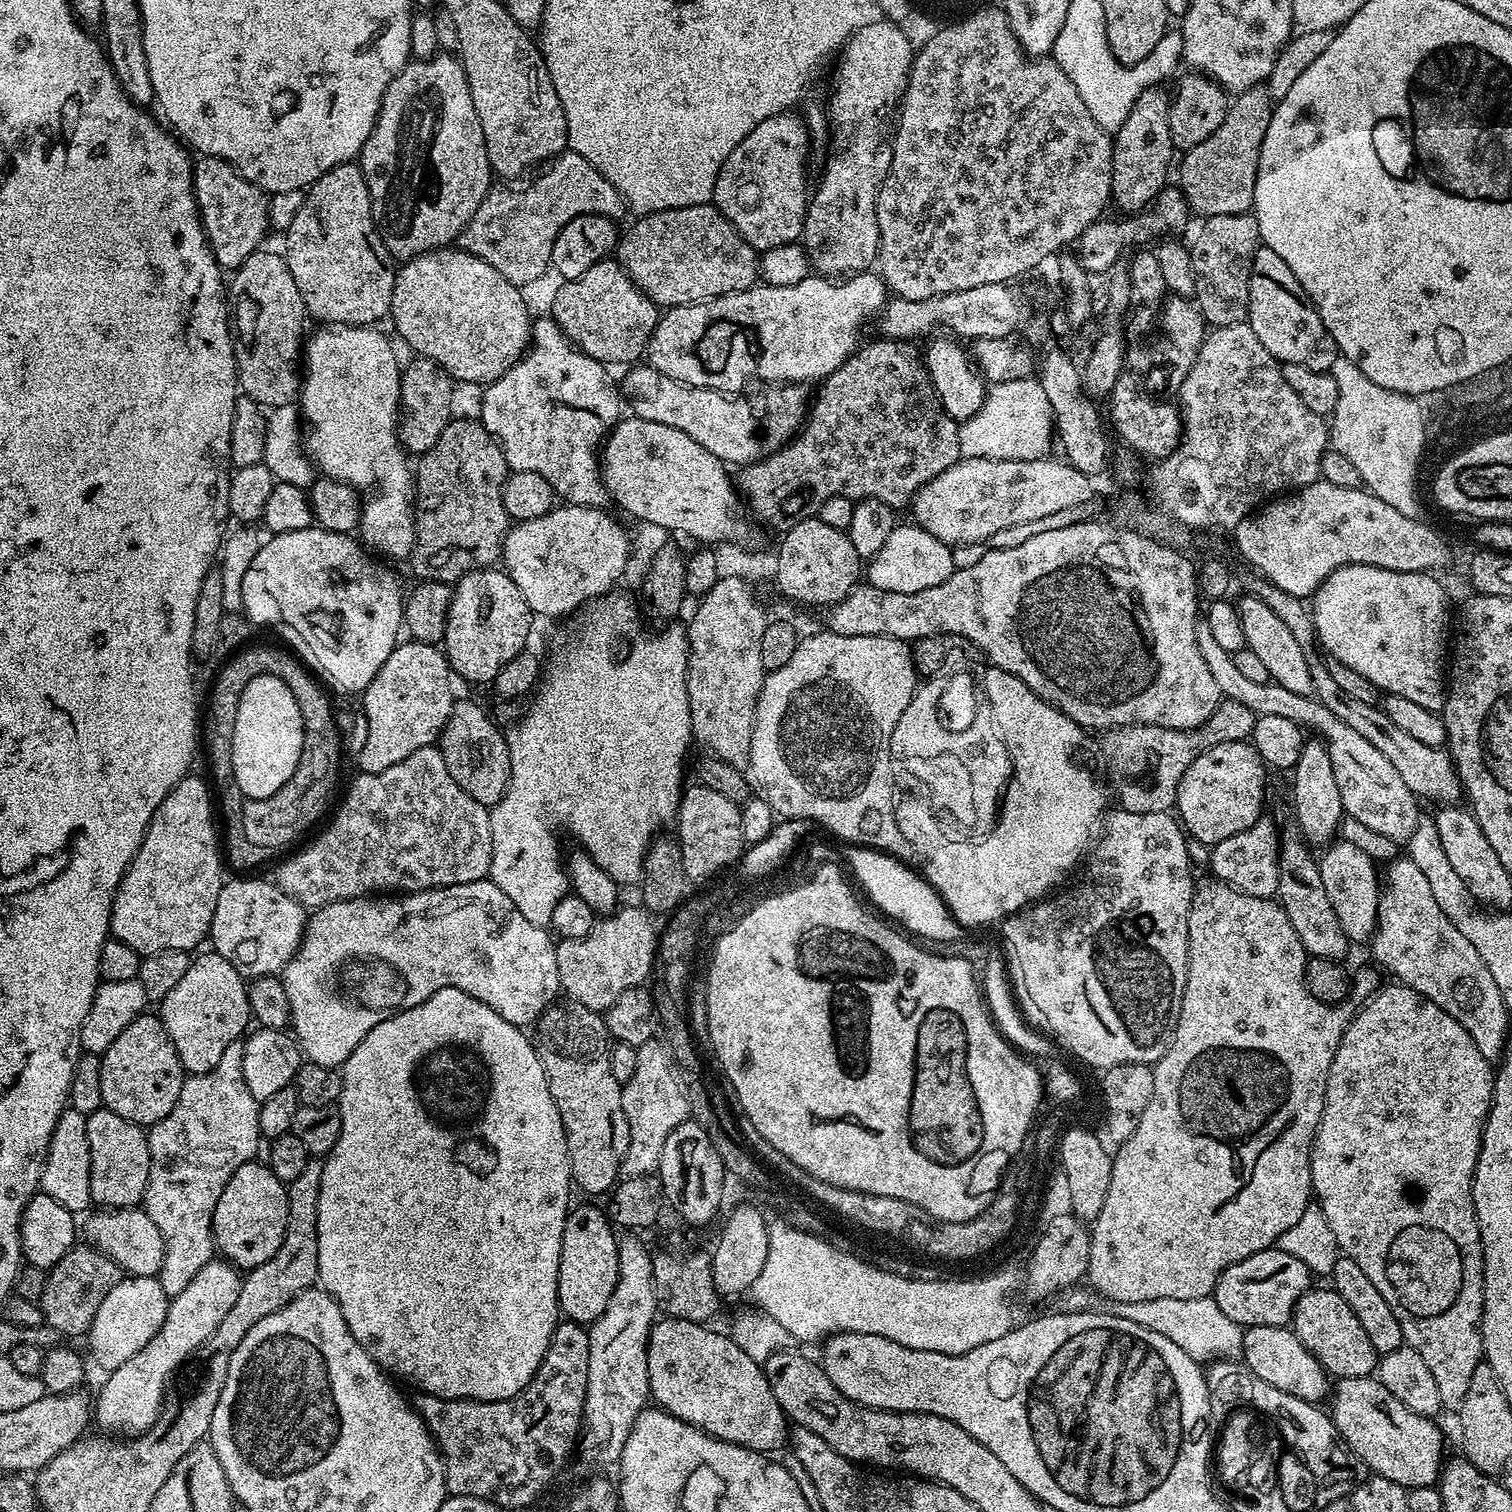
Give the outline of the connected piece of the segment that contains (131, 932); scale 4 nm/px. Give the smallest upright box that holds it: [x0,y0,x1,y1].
[111,774,222,957]

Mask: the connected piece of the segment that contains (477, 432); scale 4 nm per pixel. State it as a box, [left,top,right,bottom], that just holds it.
[410,418,510,586]

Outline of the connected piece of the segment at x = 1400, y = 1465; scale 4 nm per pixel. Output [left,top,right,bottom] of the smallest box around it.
[1330,1375,1446,1490]

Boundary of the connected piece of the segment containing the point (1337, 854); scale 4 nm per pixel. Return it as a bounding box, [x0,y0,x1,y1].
[1318,840,1382,941]

